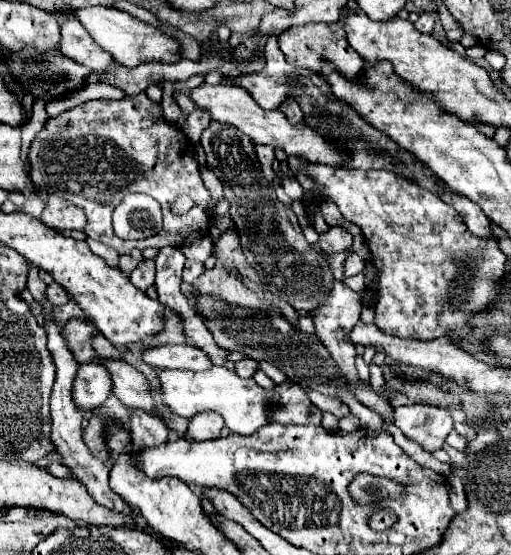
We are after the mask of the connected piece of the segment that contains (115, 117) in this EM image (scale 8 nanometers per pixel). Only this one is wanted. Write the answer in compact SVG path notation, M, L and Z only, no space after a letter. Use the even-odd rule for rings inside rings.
M146 93L138 95L126 95L120 101L114 99L94 99L86 101L74 109L68 109L60 113L58 117L52 117L46 121L44 129L34 137L34 143L30 145L28 161L30 161L30 175L36 187L50 195L60 195L74 203L76 207L82 207L88 217L88 231L86 235L116 249L120 255L130 255L132 249L146 249L146 247L180 247L182 243L192 243L198 239L204 239L210 235L210 191L204 187L198 171L198 163L192 157L194 147L190 139L184 135L182 129L170 125L164 117L164 109L160 103L152 101ZM160 185L182 185L182 191L178 195L188 195L196 205L188 213L174 213L172 203L176 197L162 197L160 199ZM142 191L152 195L162 205L164 215L164 227L160 233L156 233L148 241L122 241L112 231L112 211L118 205L118 199L126 193Z

